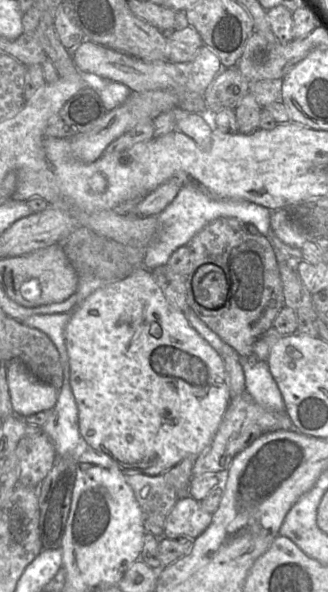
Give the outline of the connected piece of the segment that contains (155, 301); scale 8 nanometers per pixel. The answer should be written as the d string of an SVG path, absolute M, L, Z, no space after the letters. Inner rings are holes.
M145 267L138 268L127 277L108 283L91 293L71 312L64 336L69 358L68 382L77 404L79 432L89 449L109 456L122 470L158 475L188 456L195 457L209 445L230 403L224 361L217 351L190 325L185 314L168 302L154 280L151 270Z

